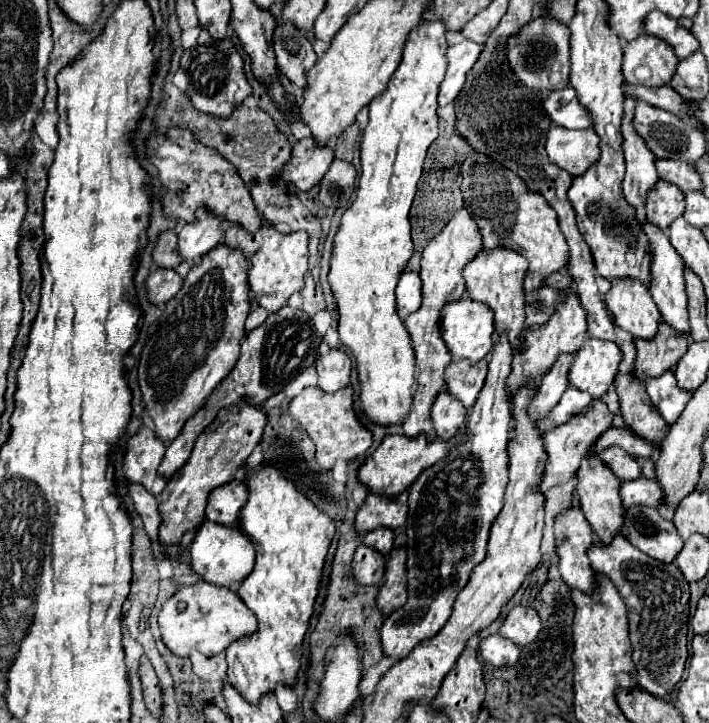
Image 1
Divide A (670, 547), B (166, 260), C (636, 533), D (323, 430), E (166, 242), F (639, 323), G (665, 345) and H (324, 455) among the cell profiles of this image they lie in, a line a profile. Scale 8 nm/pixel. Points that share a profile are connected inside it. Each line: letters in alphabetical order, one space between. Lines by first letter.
A C
B E
D H
F
G

